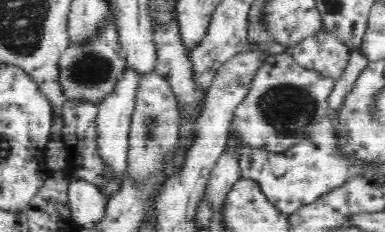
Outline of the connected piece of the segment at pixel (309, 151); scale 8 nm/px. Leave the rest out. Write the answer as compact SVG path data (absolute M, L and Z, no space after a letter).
M359 50L350 52L350 61L343 79L335 82L335 87L329 97L329 111L323 119L308 128L309 137L293 145L283 153L267 153L253 151L245 145L241 151L241 178L249 178L258 183L267 202L283 216L291 216L299 207L311 203L332 187L344 182L351 174L361 172L356 163L350 163L342 158L334 149L334 109L341 105L343 96L353 87L360 73L369 65L369 58Z

